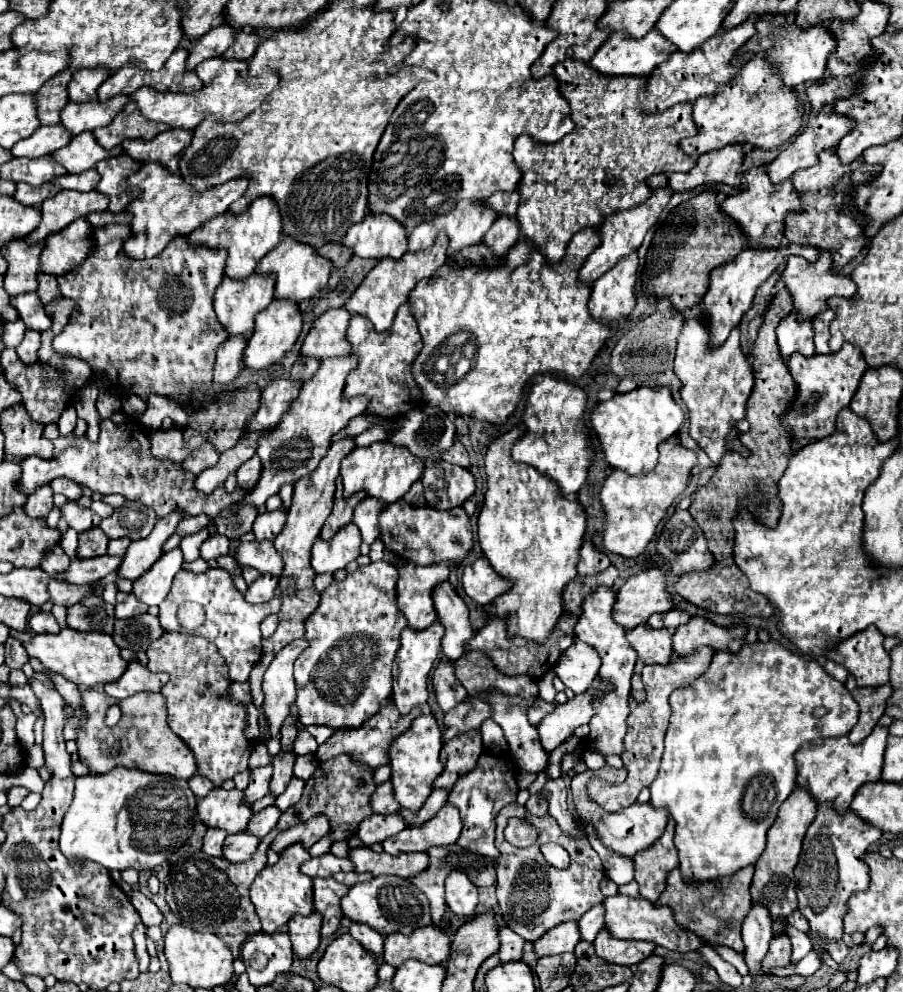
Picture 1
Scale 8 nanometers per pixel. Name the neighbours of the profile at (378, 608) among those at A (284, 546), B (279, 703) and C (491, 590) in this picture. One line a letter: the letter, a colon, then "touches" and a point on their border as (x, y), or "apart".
A: touches (309, 615)
B: touches (292, 669)
C: apart

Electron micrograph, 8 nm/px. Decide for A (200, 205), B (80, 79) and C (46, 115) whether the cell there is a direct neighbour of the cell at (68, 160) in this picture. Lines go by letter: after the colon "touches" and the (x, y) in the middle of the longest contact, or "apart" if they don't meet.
A: apart
B: apart
C: apart

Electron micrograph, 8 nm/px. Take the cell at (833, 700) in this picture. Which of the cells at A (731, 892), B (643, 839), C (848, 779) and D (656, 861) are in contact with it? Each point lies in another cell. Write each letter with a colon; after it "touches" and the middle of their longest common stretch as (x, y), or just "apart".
A: touches (714, 879)
B: touches (660, 807)
C: touches (804, 745)
D: touches (673, 841)

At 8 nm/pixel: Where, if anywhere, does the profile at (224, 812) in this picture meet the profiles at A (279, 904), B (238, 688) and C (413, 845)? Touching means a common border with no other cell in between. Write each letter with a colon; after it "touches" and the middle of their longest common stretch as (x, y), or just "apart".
A: apart
B: apart
C: apart

